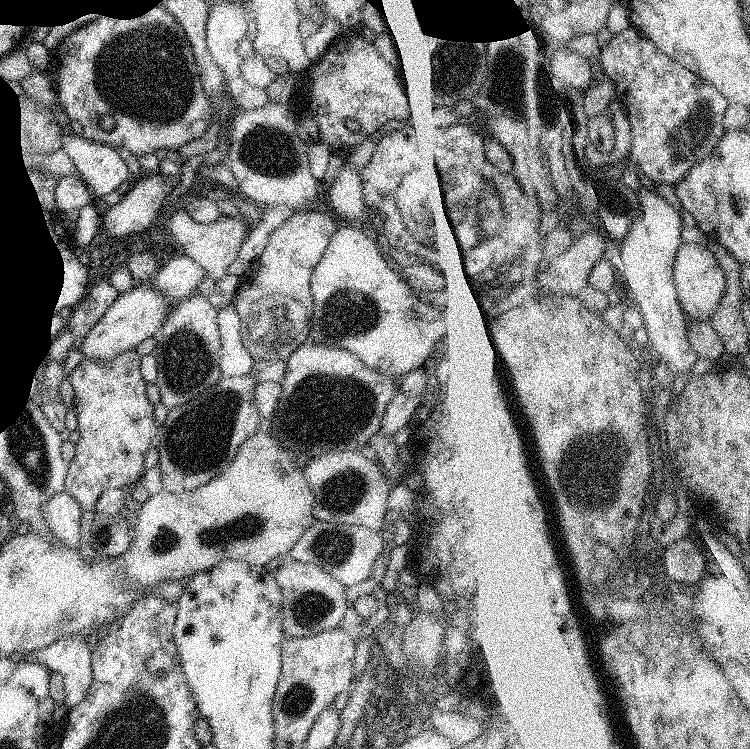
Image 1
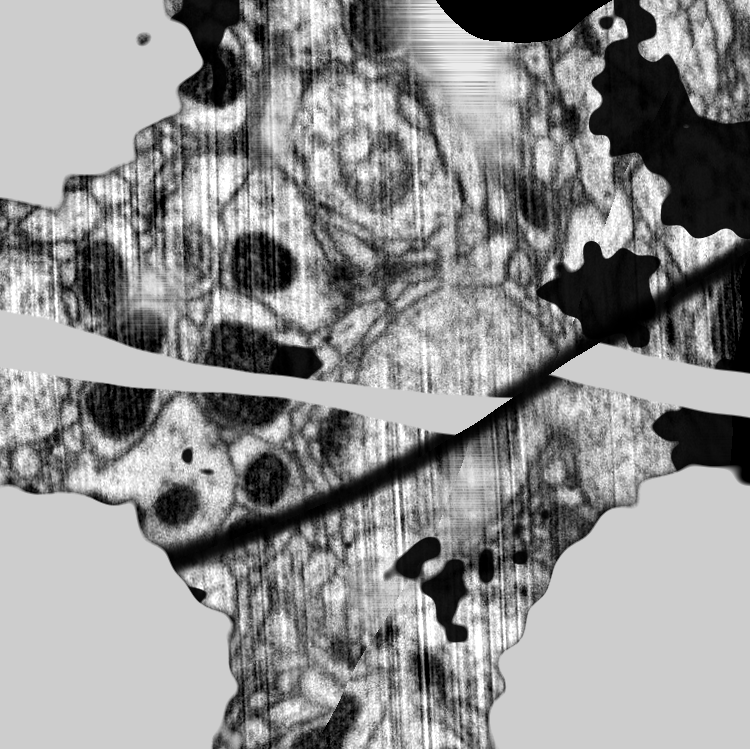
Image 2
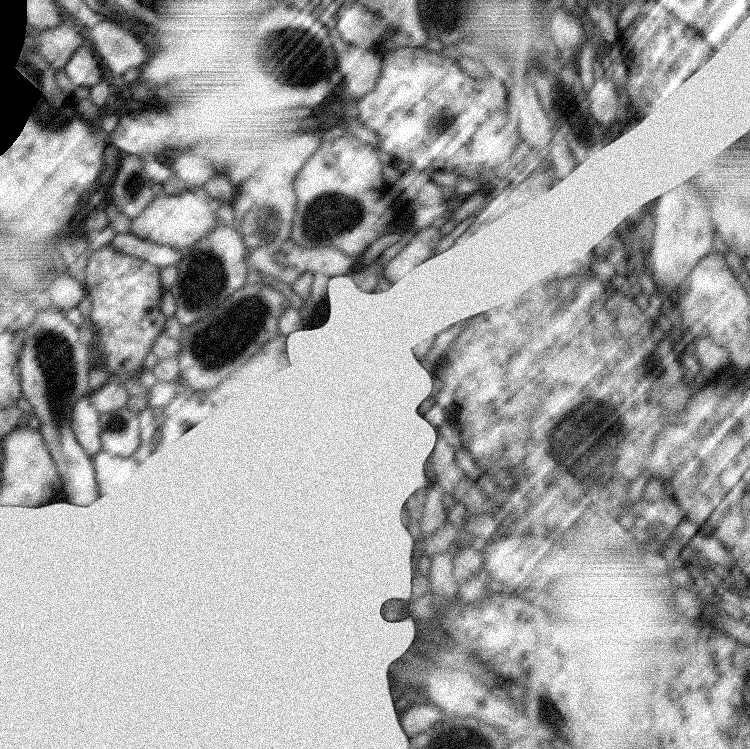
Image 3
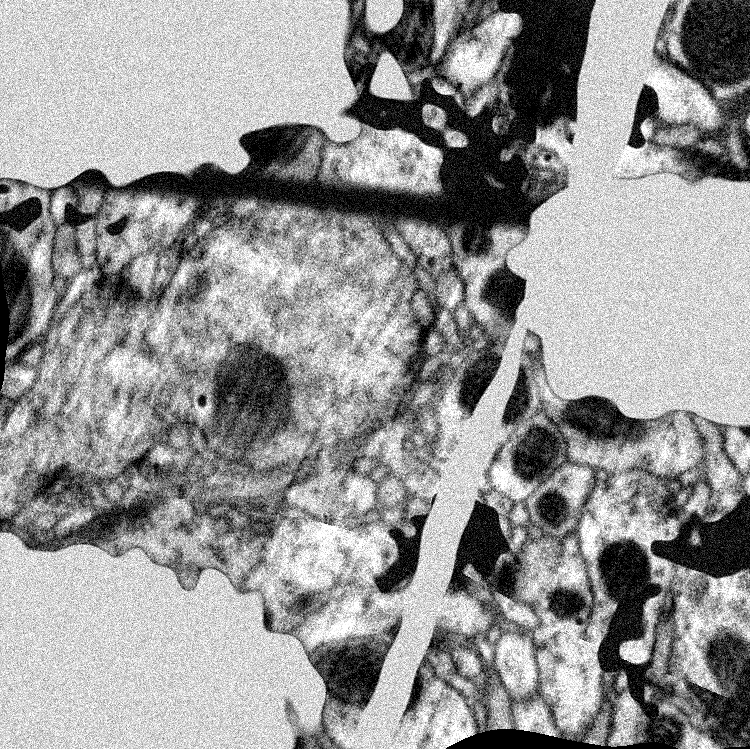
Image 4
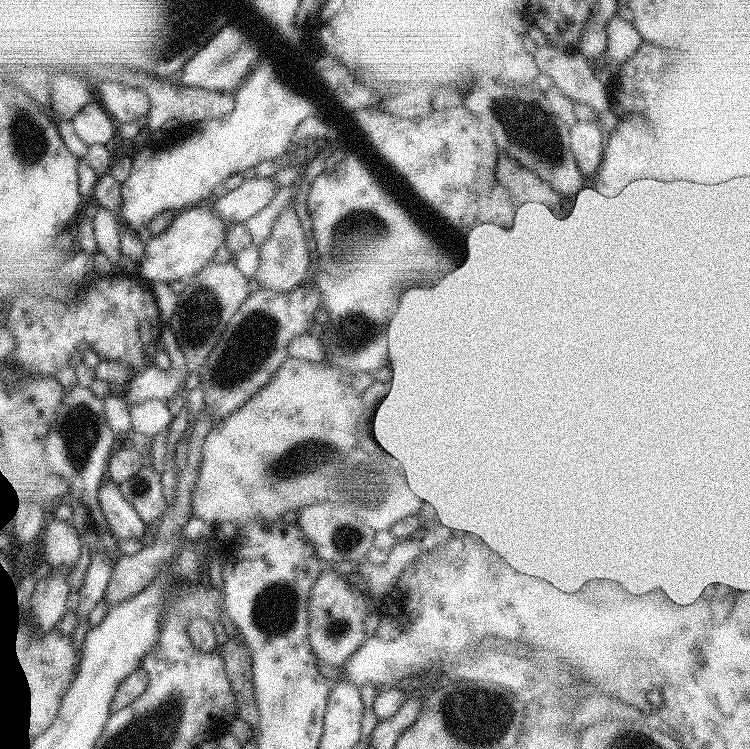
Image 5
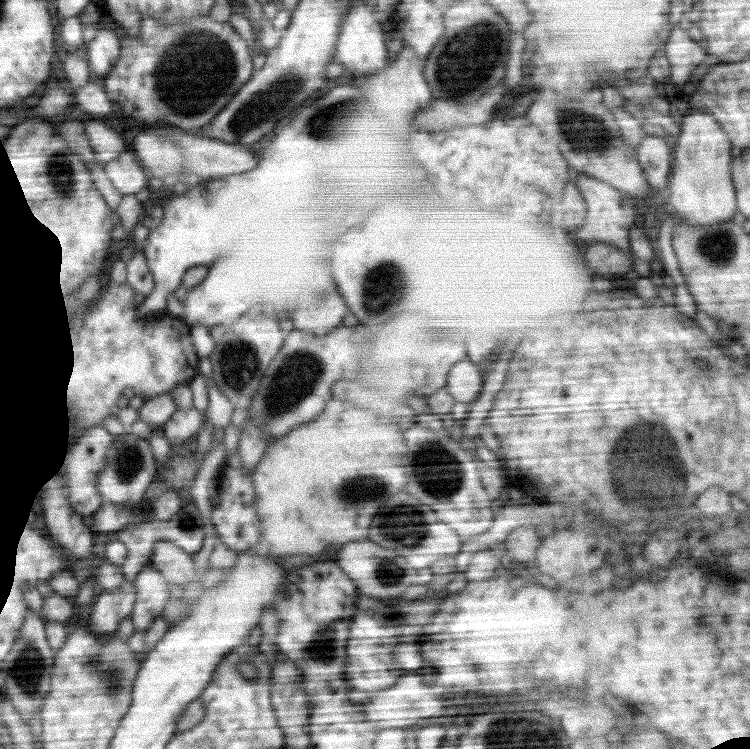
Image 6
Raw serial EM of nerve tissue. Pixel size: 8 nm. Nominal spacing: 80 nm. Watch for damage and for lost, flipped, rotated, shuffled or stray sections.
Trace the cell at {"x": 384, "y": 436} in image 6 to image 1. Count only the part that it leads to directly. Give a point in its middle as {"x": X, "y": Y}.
{"x": 254, "y": 510}

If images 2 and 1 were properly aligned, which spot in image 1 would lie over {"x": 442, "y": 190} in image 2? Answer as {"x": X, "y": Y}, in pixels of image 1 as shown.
{"x": 521, "y": 214}

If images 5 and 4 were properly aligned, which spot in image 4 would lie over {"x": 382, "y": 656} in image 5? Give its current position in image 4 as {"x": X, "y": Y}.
{"x": 478, "y": 613}

